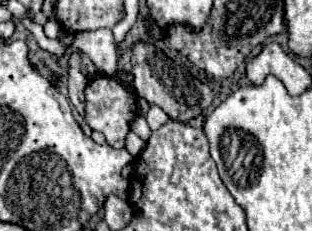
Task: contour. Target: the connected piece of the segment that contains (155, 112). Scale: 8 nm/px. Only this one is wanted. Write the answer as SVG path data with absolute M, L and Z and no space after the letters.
M150 104L150 110L148 110L148 114L146 114L146 120L148 120L148 126L150 126L152 130L158 130L158 128L164 126L170 118L168 118L168 114L166 114L162 108Z

